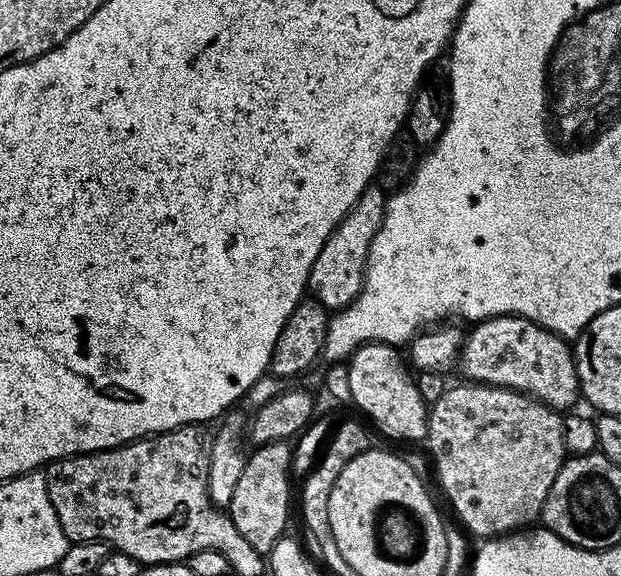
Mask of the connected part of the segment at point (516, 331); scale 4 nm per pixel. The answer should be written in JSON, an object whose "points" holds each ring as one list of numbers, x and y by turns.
{"points":[[499,314,471,327,462,342,462,362,469,379,490,386,507,386,553,408,568,406,578,398,576,363,569,343,529,318]]}

